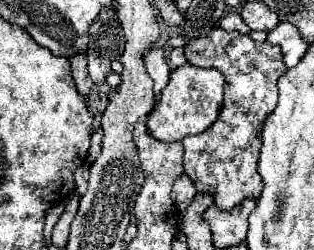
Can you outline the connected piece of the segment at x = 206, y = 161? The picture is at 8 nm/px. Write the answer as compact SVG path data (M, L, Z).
M214 28L208 36L200 40L192 40L186 44L186 60L198 68L216 68L224 74L224 106L218 120L204 130L202 134L188 136L182 140L184 144L184 172L192 178L198 192L212 192L216 198L216 206L222 210L232 210L244 198L258 198L264 184L258 174L258 152L260 152L260 132L268 112L272 112L278 104L278 78L286 72L280 48L270 46L268 42L254 42L250 36L240 32L226 32L222 28Z

